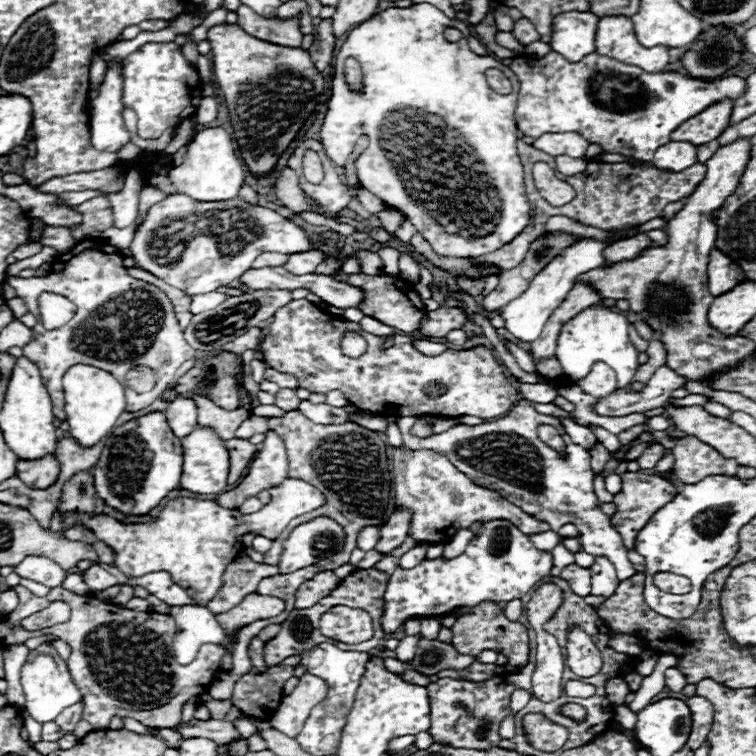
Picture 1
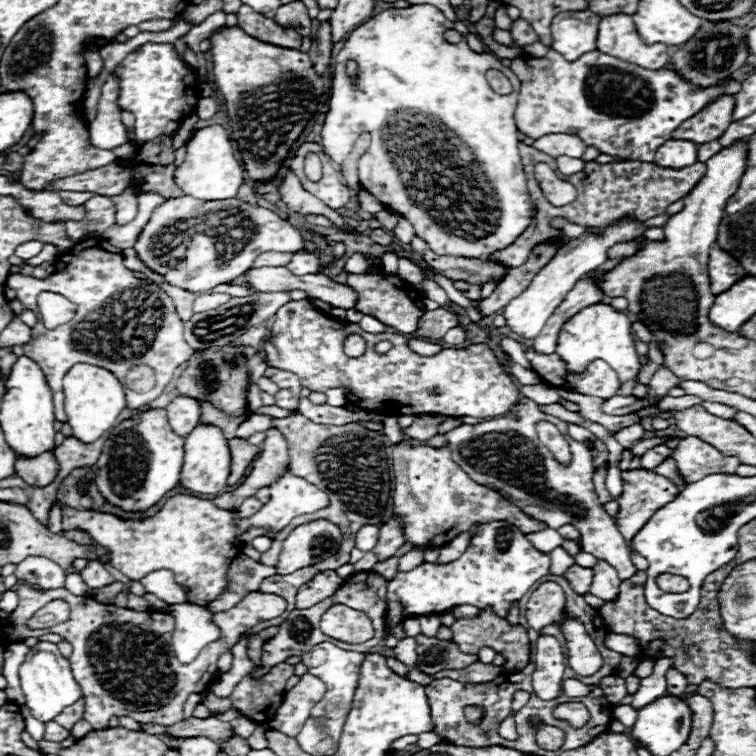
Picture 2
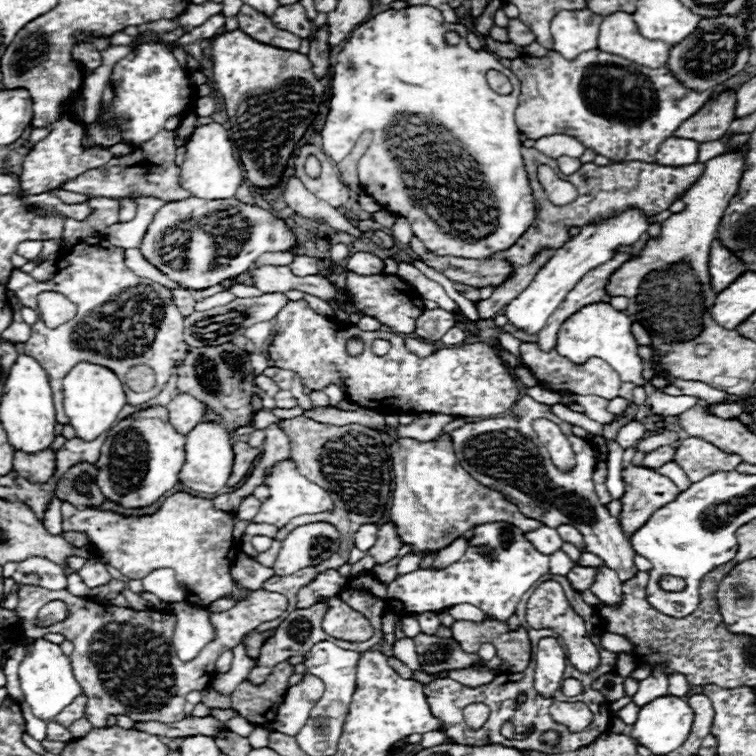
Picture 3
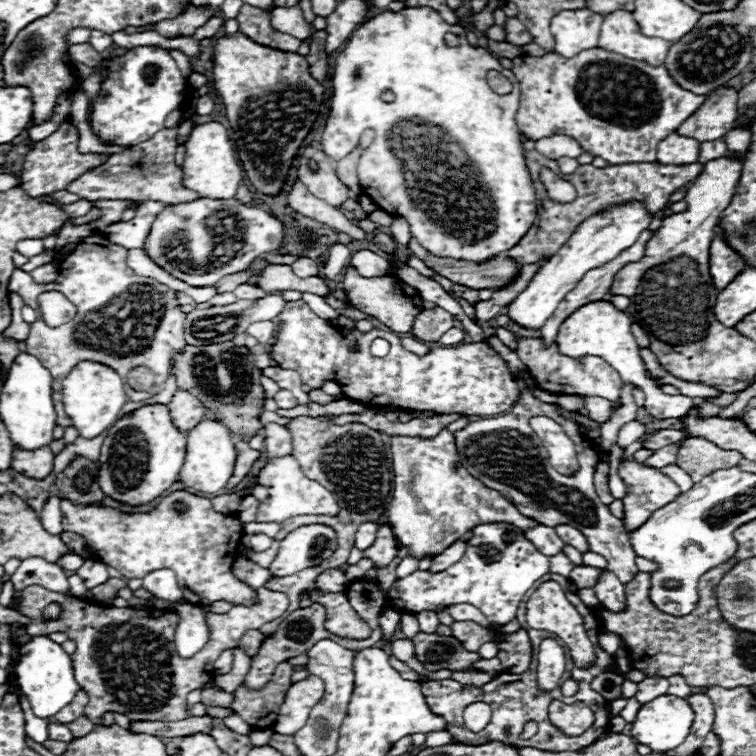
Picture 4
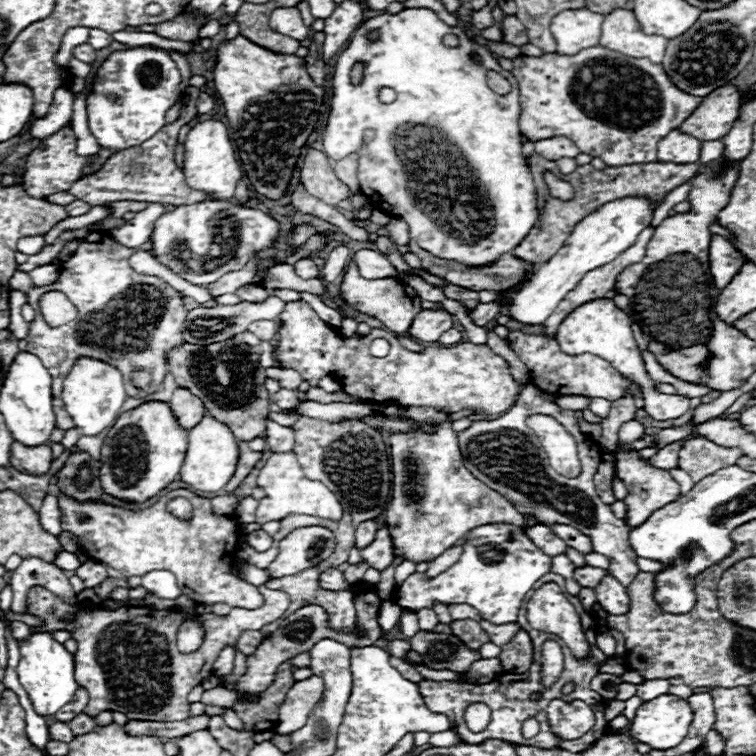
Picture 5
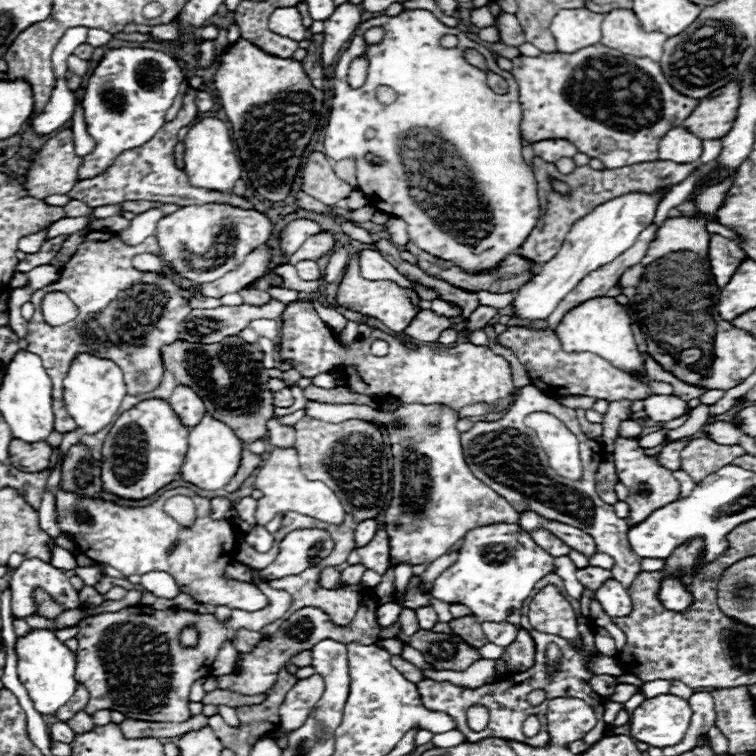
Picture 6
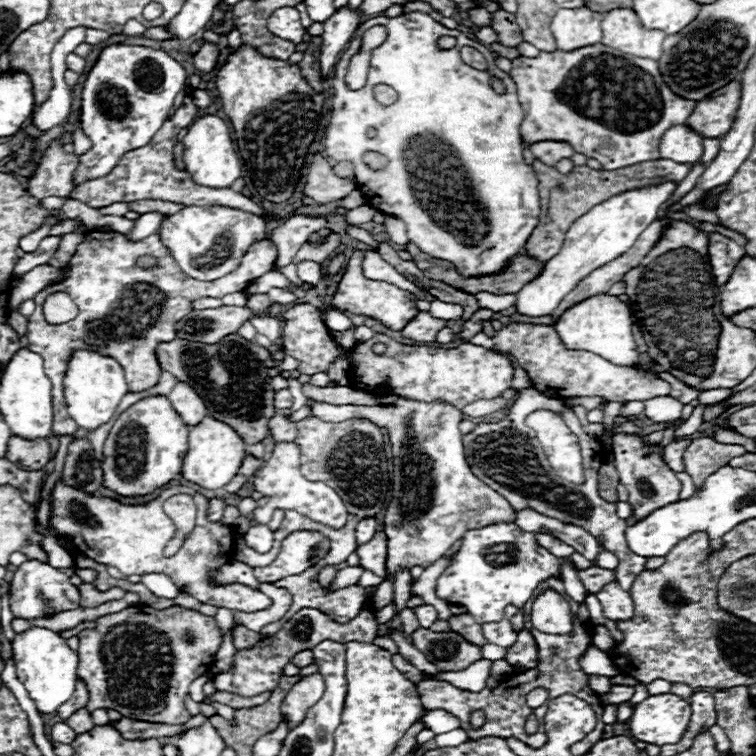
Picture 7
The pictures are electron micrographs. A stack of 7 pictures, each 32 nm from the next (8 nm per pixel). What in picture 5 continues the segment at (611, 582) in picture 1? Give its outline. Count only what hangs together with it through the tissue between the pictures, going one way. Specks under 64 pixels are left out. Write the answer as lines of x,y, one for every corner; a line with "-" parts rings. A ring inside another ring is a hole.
612,574
604,576
600,580
600,584
594,588
594,592
596,592
598,604
606,612
610,612
610,614
624,614
624,612
628,612
628,594
626,594
622,584

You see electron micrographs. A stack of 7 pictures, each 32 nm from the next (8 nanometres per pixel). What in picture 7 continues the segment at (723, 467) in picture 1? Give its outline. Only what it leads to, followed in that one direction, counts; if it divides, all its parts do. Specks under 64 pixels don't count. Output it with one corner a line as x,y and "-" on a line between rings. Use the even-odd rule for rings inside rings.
694,438
684,450
684,470
692,476
696,486
702,486
708,474
726,466
732,458
746,454
742,446
720,444
714,438

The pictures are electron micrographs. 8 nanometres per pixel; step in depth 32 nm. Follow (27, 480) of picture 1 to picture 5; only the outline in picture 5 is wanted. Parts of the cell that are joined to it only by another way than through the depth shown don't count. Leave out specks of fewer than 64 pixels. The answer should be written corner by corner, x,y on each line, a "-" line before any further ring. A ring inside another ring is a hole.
12,442
10,464
24,474
42,476
52,466
52,450
50,446
36,446
36,450
32,450
32,448
20,446
20,442

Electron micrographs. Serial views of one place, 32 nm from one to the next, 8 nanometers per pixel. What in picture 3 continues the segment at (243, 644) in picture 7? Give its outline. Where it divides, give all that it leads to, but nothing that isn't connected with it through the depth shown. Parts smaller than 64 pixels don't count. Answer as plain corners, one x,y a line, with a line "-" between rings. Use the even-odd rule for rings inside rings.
248,632
244,636
244,642
246,642
246,654
252,658
252,660
258,660
260,656
260,646
264,644
264,638
260,638
260,632

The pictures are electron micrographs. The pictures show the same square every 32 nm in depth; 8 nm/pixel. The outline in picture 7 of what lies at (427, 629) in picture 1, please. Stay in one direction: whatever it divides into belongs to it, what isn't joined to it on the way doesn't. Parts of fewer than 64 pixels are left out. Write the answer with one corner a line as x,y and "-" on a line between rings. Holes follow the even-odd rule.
422,604
422,606
414,608
414,614
416,614
416,618
418,618
418,622
420,622
422,628
430,628
430,626
438,620
436,610
434,610
434,606
430,606
430,604

